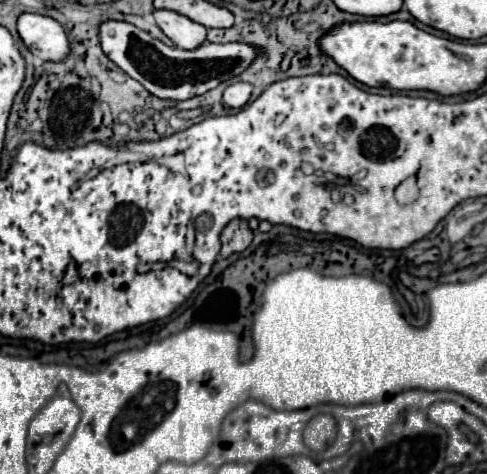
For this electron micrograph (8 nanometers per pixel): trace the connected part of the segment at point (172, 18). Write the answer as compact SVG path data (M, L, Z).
M155 10L153 14L165 36L171 38L179 48L191 50L207 42L207 28L189 20L187 16L171 10Z

